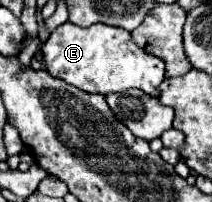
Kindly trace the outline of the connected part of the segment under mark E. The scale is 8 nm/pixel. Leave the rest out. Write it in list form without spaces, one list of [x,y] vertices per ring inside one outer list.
[[[69,21],[59,25],[43,45],[43,65],[49,75],[63,79],[81,91],[101,95],[135,87],[157,97],[157,87],[165,79],[165,63],[159,57],[135,45],[131,33],[109,25],[77,27]]]

